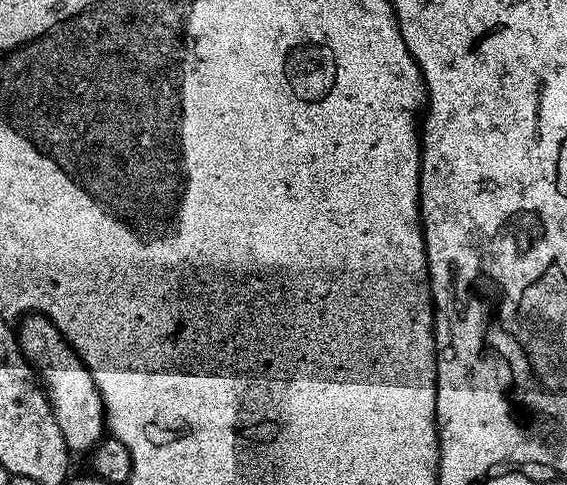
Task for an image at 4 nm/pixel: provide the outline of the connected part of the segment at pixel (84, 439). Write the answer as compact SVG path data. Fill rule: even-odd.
M43 313L27 314L19 325L20 350L42 378L43 388L52 404L52 414L54 419L58 419L58 431L62 431L62 439L66 439L66 447L73 454L87 454L96 448L106 433L104 400L100 397L90 371L84 365L84 360L68 344L68 340L60 334L60 329L54 327L50 318Z

